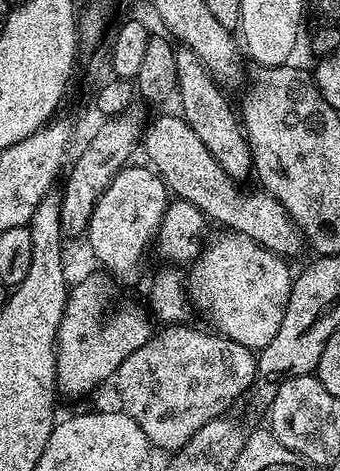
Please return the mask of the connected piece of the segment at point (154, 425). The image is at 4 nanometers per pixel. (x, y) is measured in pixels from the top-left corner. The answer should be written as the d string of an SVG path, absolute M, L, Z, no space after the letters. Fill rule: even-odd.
M166 324L162 331L151 333L150 338L144 344L144 348L136 348L132 356L120 364L118 373L112 379L112 386L118 389L118 398L121 409L148 436L151 447L176 452L208 420L221 418L223 414L233 411L234 401L241 399L249 391L254 383L254 377L258 371L258 359L255 351L249 350L244 344L236 344L236 340L227 338L221 332L209 334L206 330L193 330L190 324Z

